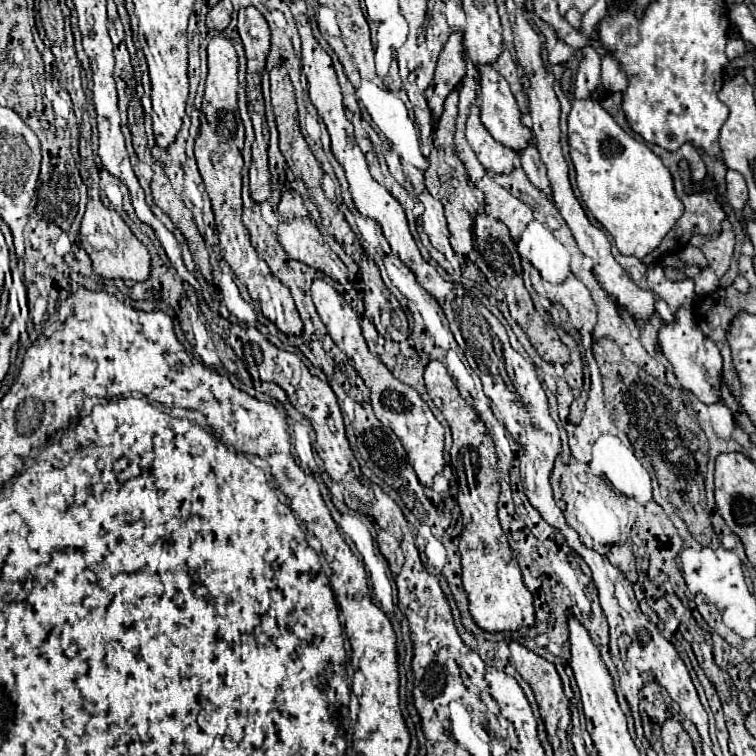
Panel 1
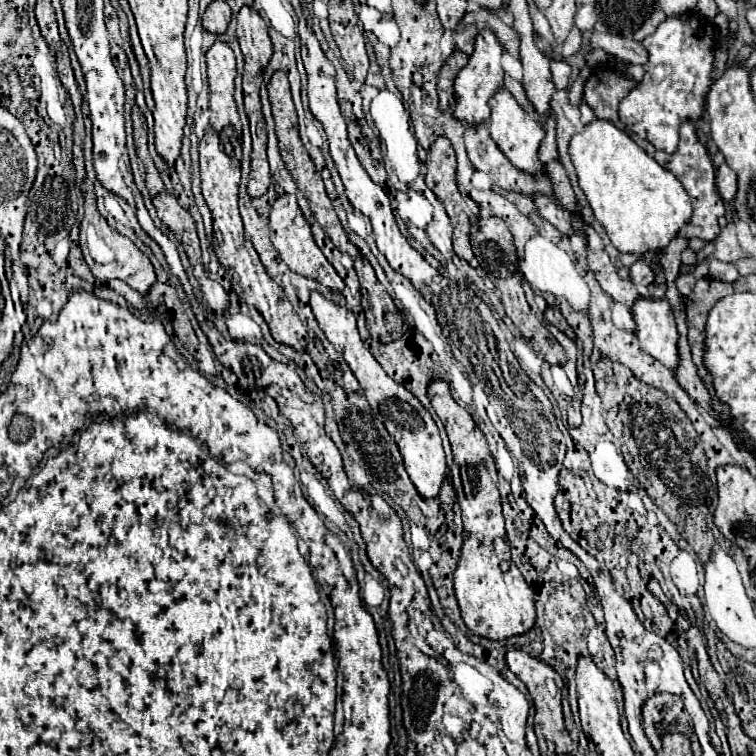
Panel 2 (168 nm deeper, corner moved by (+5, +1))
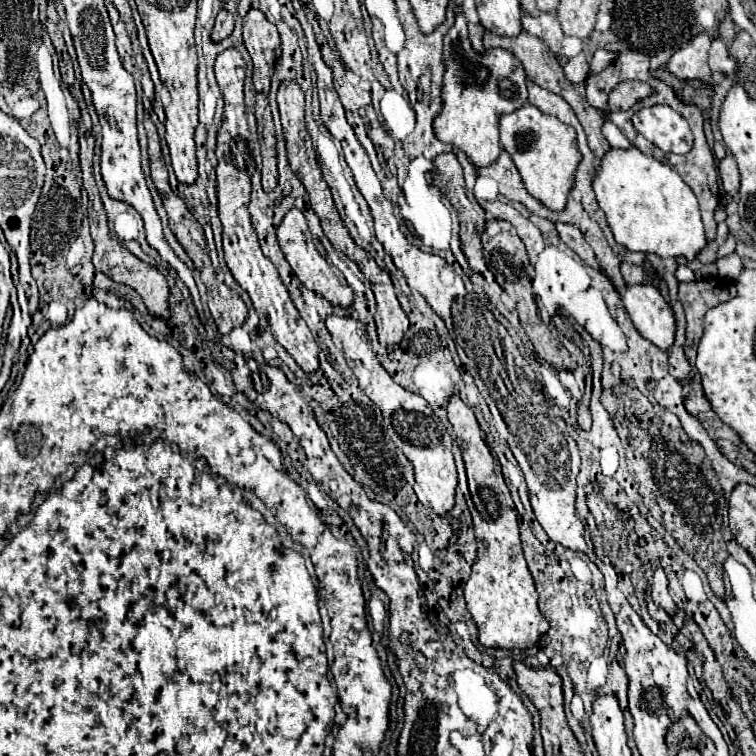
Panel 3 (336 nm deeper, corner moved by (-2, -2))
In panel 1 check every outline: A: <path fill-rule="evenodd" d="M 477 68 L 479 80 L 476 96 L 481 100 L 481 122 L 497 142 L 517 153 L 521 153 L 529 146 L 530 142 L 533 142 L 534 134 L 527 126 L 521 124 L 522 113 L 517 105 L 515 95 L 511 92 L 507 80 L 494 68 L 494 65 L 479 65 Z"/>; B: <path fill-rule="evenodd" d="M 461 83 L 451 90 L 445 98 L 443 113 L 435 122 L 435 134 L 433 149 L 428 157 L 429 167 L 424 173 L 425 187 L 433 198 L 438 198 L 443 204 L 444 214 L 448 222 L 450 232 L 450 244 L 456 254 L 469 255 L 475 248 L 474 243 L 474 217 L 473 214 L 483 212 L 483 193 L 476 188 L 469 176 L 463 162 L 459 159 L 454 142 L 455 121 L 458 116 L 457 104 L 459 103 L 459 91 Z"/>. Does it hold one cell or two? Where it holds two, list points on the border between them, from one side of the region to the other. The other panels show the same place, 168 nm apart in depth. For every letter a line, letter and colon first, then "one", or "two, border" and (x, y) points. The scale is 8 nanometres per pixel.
A: one
B: one

